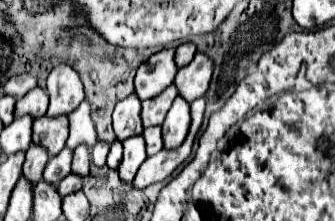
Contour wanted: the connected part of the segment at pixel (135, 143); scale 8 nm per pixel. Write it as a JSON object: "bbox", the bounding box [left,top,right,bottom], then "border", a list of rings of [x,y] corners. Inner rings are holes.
{"bbox":[118,136,146,182],"border":[[[132,136],[132,138],[124,140],[122,144],[124,144],[124,158],[118,166],[118,174],[120,174],[120,180],[132,182],[140,164],[146,160],[144,138],[142,136]]]}

